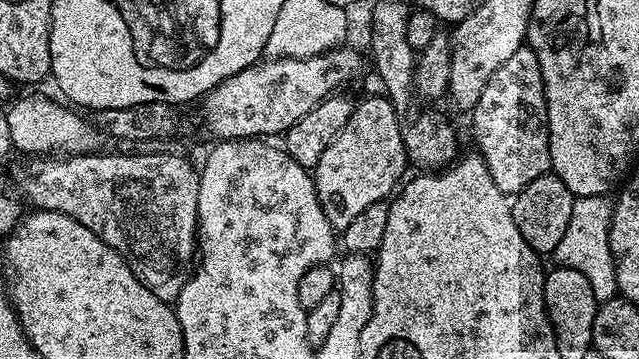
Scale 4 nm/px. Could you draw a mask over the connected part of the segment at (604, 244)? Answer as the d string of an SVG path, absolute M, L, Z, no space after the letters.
M609 196L580 197L572 207L572 219L568 223L568 231L564 231L564 239L553 251L552 257L558 265L572 267L572 271L580 271L584 279L592 286L592 295L601 303L610 301L618 293L618 280L614 277L615 263L610 246L610 224L614 207Z

